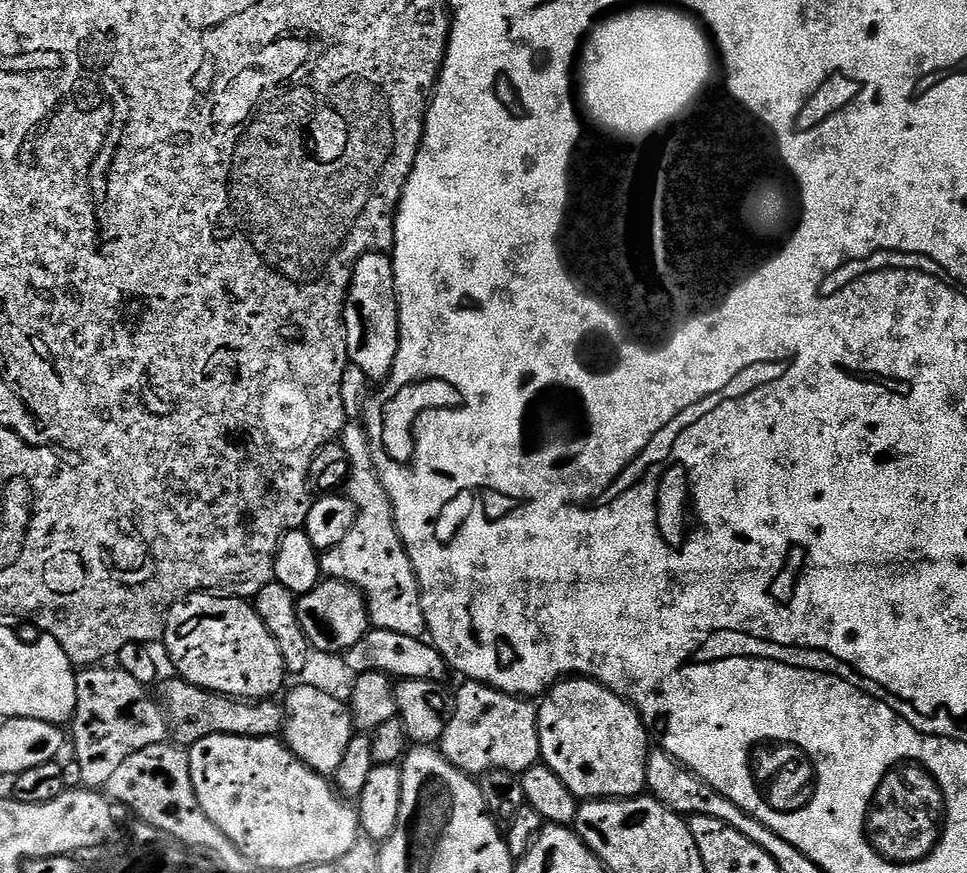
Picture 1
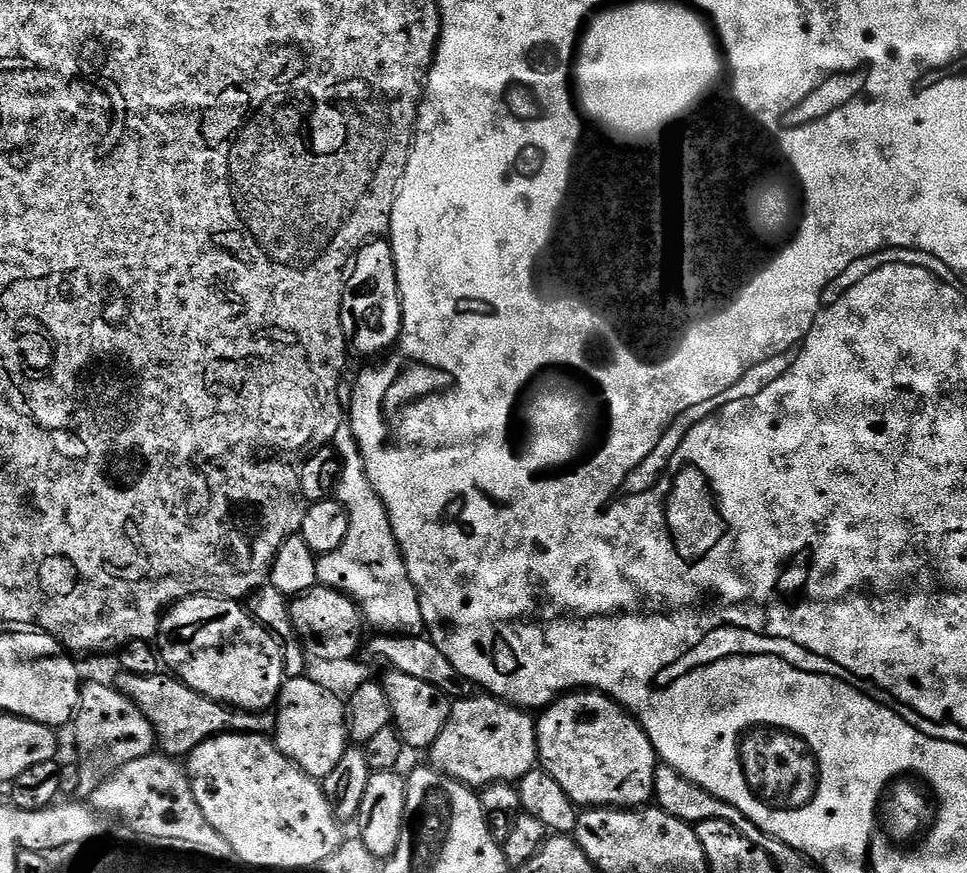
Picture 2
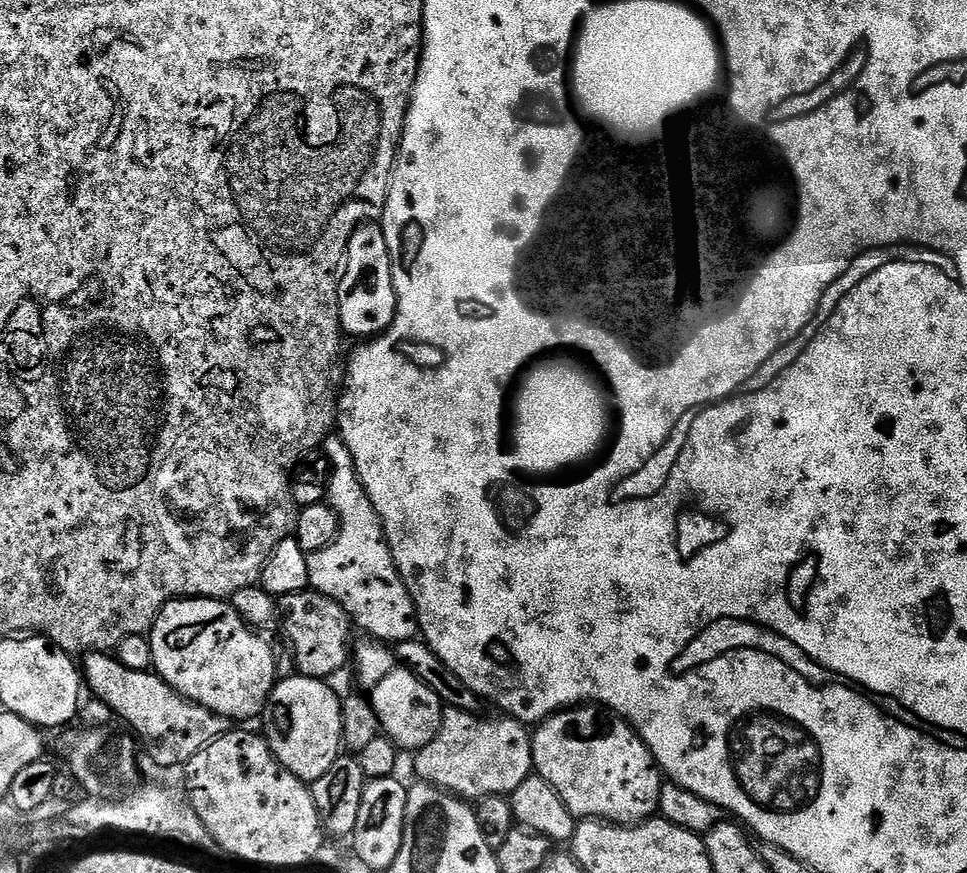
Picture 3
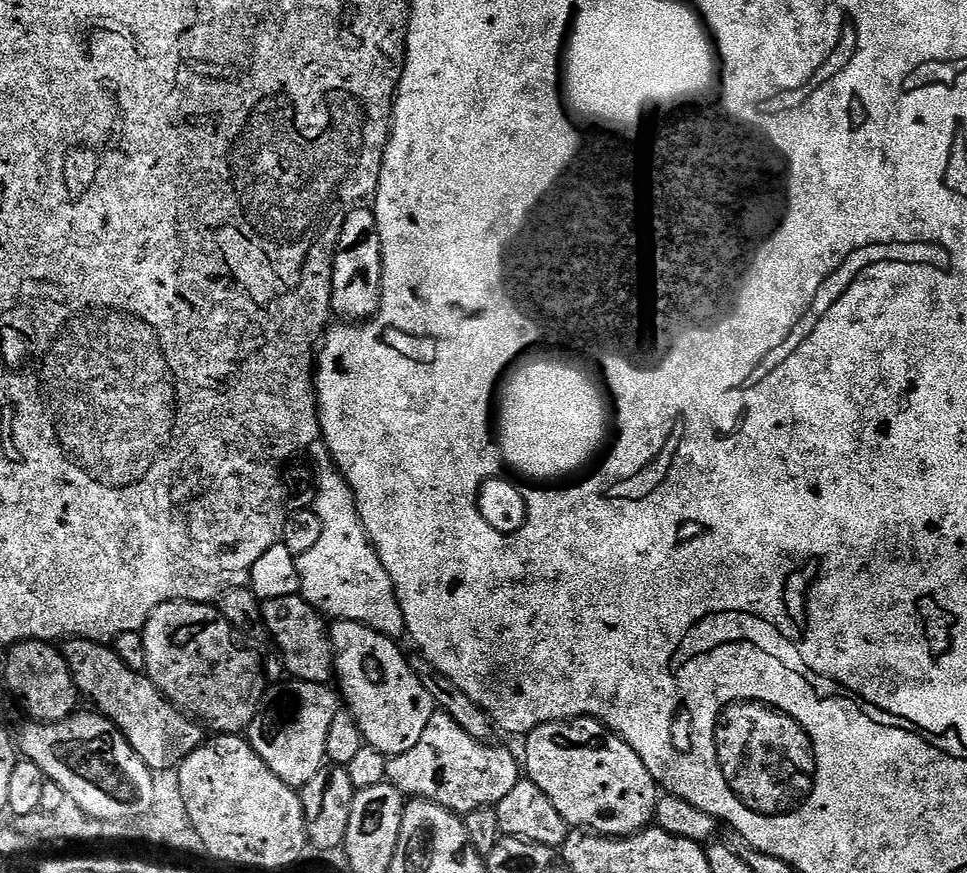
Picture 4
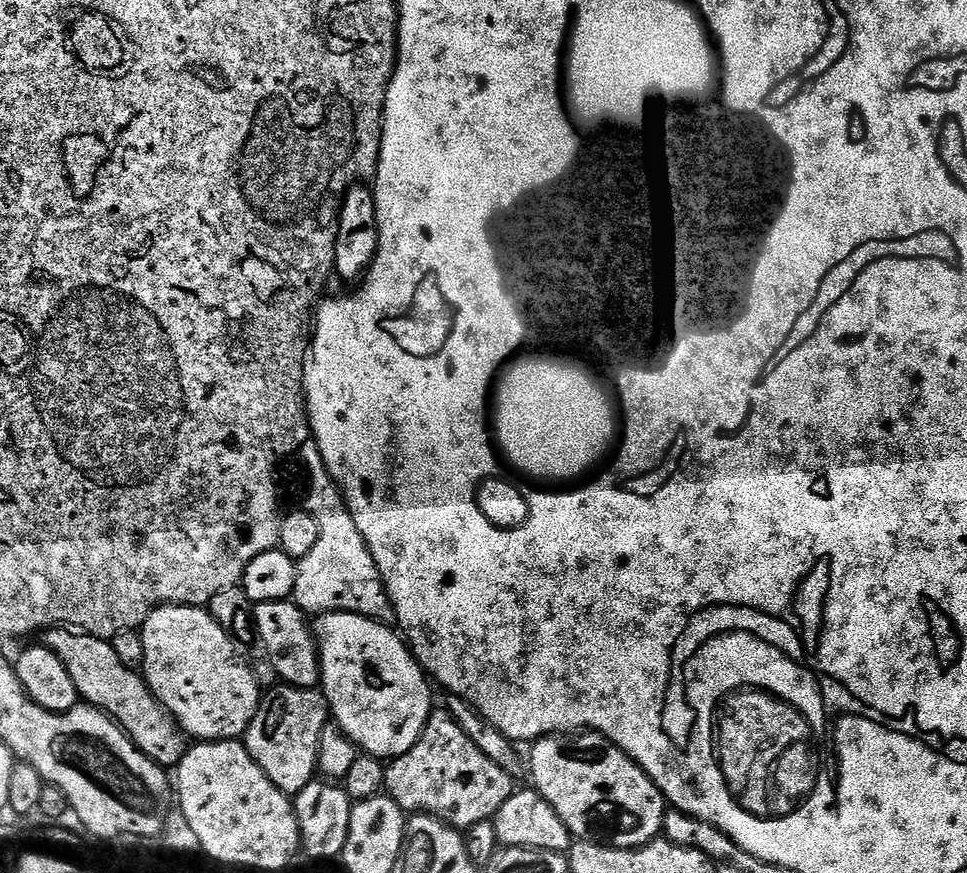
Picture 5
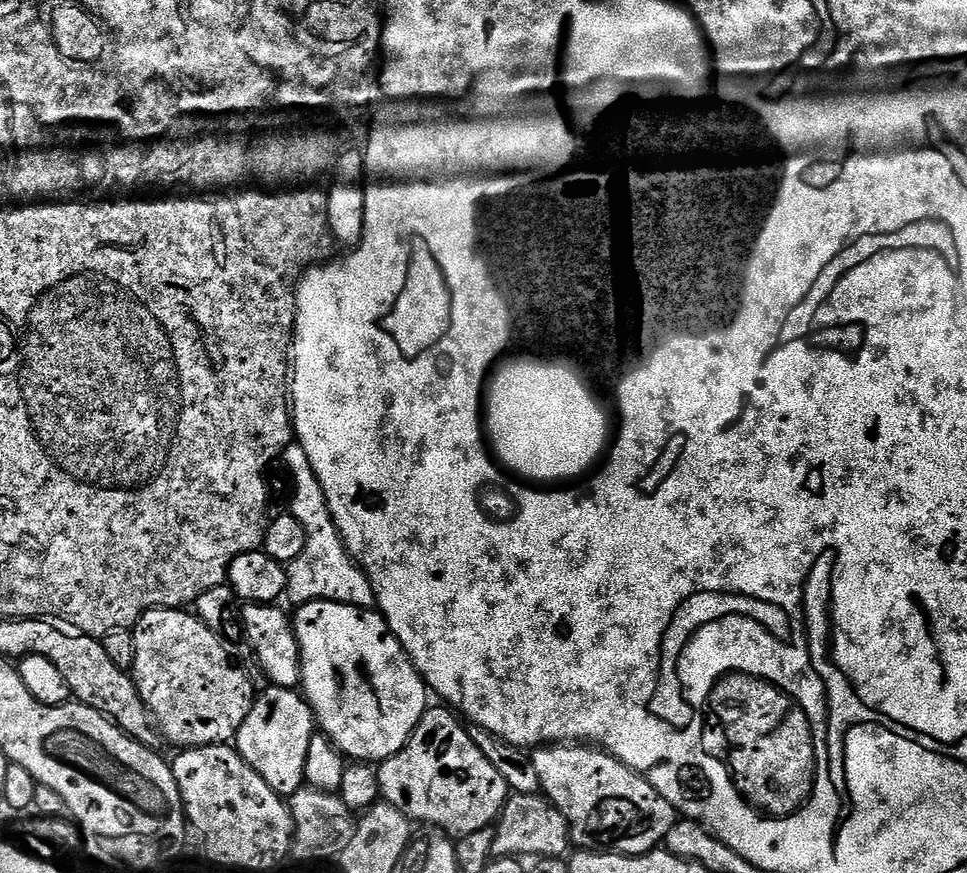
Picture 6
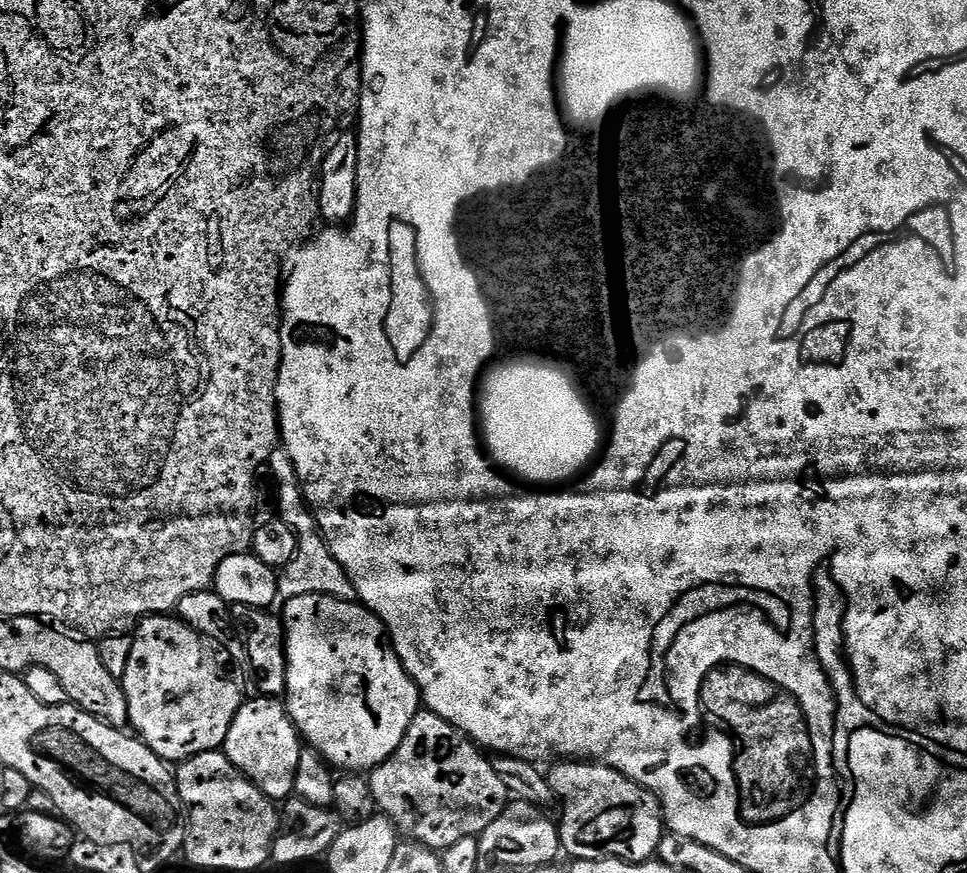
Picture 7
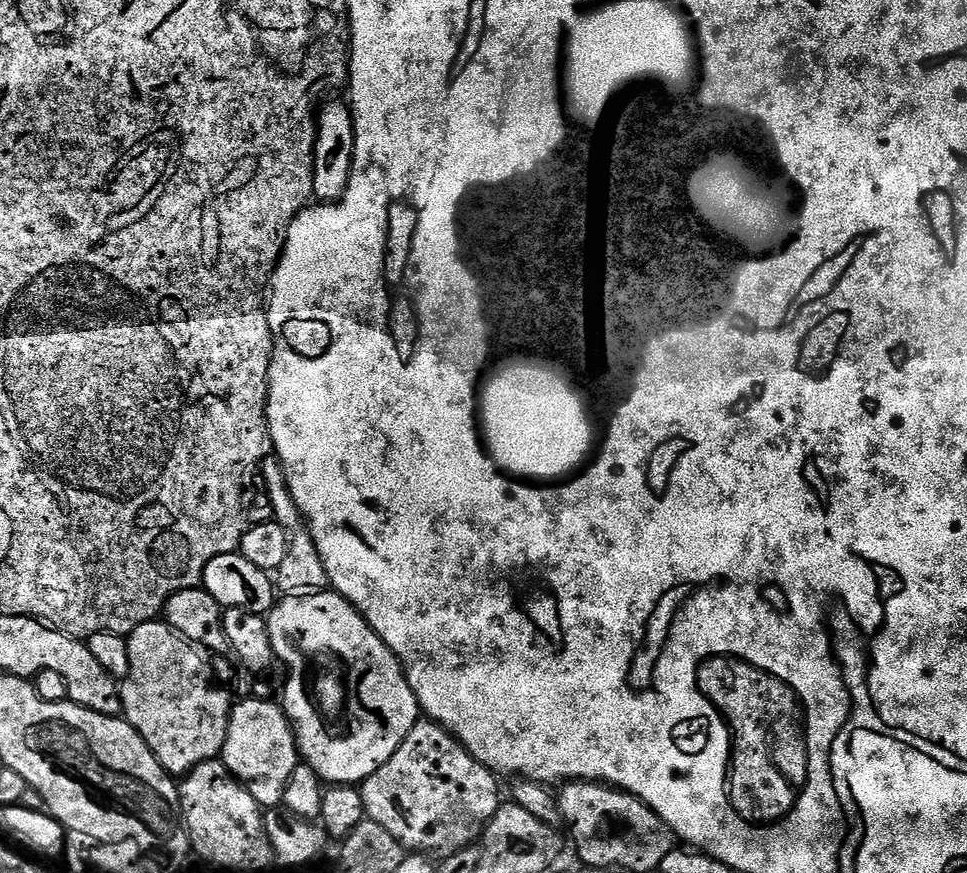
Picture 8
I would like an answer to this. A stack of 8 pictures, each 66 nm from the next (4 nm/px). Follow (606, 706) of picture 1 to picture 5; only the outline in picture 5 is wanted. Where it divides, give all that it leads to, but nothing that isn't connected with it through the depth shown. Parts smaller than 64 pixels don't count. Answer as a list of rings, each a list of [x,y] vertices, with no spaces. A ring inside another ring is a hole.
[[[584,730],[579,734],[541,736],[539,740],[531,745],[531,748],[532,753],[526,756],[526,772],[532,775],[531,787],[539,796],[546,798],[546,802],[550,802],[550,806],[554,806],[558,818],[562,818],[562,822],[566,822],[568,831],[572,833],[573,837],[580,840],[590,840],[593,844],[607,844],[610,848],[640,848],[642,845],[648,844],[651,840],[657,839],[663,833],[664,815],[670,811],[670,808],[663,794],[660,793],[660,788],[617,744],[611,744],[605,736],[591,730]]]

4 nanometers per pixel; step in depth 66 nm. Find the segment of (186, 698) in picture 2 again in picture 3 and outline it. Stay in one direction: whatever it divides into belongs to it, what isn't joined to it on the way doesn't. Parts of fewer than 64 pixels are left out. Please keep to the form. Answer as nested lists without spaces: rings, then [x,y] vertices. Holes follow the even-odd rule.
[[[90,652],[83,660],[82,676],[87,691],[89,688],[93,692],[91,695],[104,703],[113,717],[121,716],[132,727],[134,735],[148,740],[144,744],[144,752],[160,768],[183,769],[194,754],[229,731],[229,721],[214,714],[214,710],[206,710],[206,706],[190,703],[155,671],[129,670],[115,655],[107,652]]]

